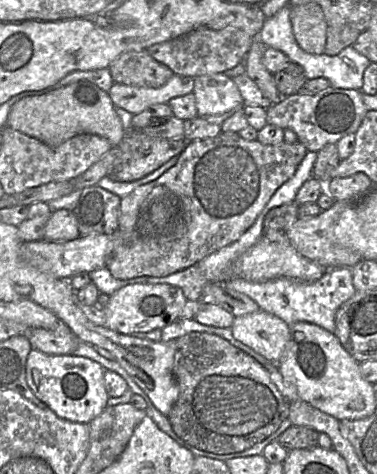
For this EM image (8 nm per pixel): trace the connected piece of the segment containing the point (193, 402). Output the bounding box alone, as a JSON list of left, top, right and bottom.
[166,332,289,454]

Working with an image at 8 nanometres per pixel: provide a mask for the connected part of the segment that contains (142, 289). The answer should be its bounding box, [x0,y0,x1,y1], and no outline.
[104,284,186,335]

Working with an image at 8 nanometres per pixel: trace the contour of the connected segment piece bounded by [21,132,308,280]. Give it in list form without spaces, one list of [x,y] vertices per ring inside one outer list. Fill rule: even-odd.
[[[221,132],[215,137],[189,141],[184,150],[179,154],[177,162],[156,180],[144,184],[128,195],[120,199],[120,211],[118,217],[118,229],[114,234],[98,234],[88,236],[78,236],[76,239],[67,242],[47,242],[44,240],[33,242],[22,242],[21,254],[23,258],[38,270],[47,273],[55,278],[69,280],[79,273],[90,273],[103,267],[107,267],[111,275],[118,280],[128,280],[131,278],[149,276],[164,277],[177,271],[186,269],[197,262],[208,257],[232,242],[238,240],[255,222],[256,218],[263,210],[269,199],[276,190],[288,181],[295,174],[299,164],[308,152],[305,145],[300,142],[281,142],[274,145],[265,145],[255,140],[245,140],[237,132]]]

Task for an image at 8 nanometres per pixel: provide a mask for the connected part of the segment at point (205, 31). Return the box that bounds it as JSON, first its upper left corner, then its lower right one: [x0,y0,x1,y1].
[146,26,253,78]

